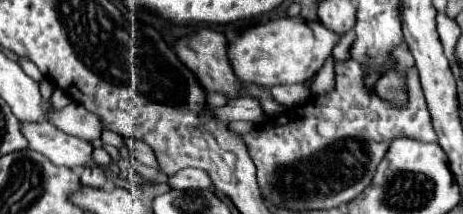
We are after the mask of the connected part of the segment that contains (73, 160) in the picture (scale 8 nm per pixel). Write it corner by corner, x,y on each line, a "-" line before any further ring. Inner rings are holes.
23,123
21,131
27,137
29,147
55,161
55,165
65,165
73,169
73,167
85,167
93,163
95,147
89,141
71,137
61,129
55,129
55,125

